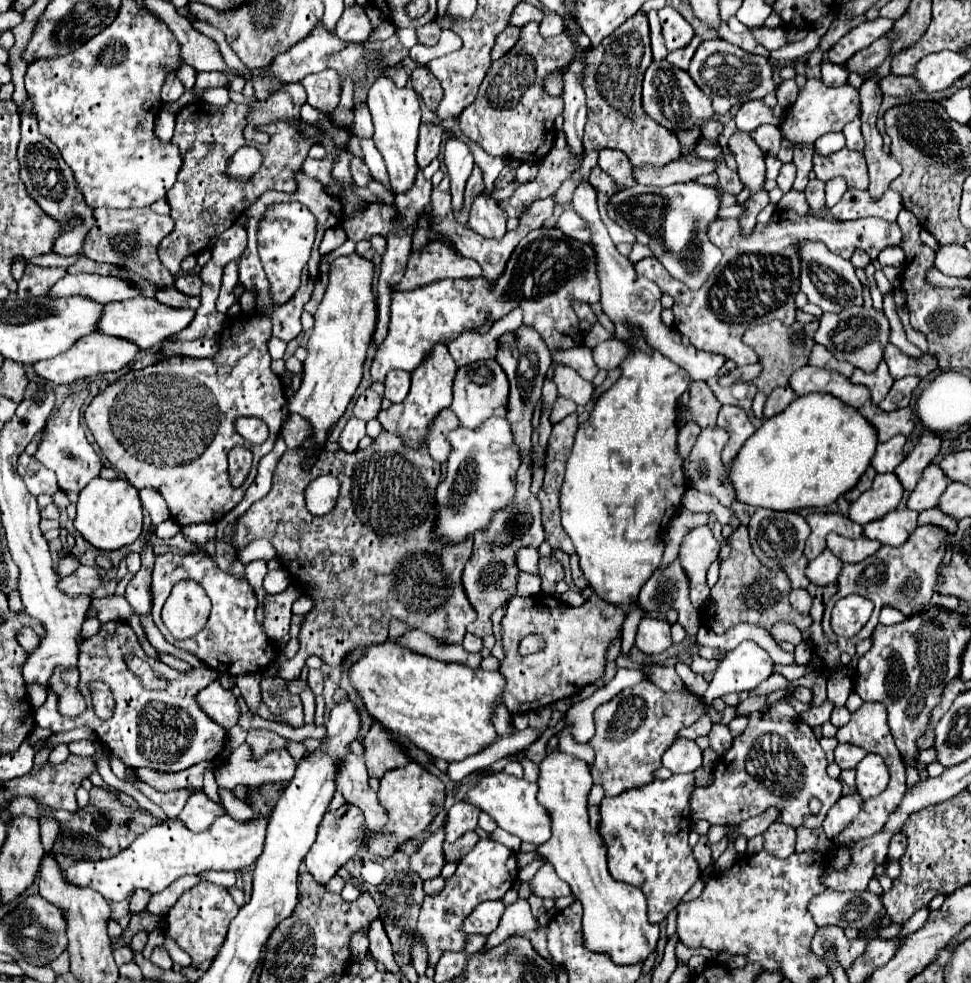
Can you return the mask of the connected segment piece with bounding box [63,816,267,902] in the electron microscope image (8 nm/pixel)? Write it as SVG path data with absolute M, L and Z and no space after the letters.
M229 816L217 818L209 830L191 832L177 820L161 822L145 830L129 848L121 854L105 860L85 860L63 870L65 882L73 886L93 888L105 900L121 902L133 890L145 888L151 894L165 890L173 880L185 874L201 874L205 870L241 870L249 868L261 854L265 842L267 818L259 816L251 822L235 822Z

